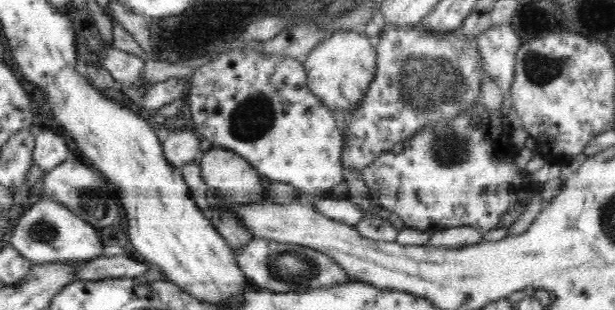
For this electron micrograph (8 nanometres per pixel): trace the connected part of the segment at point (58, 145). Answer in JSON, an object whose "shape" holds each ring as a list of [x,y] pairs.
{"shape":[[[40,128],[37,130],[33,163],[48,172],[57,165],[73,159],[65,139],[54,132],[54,129]]]}

